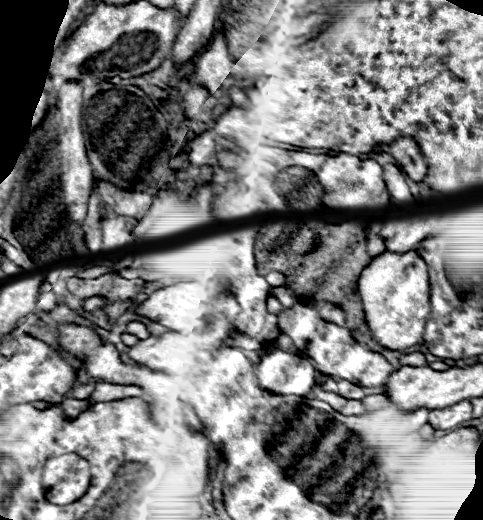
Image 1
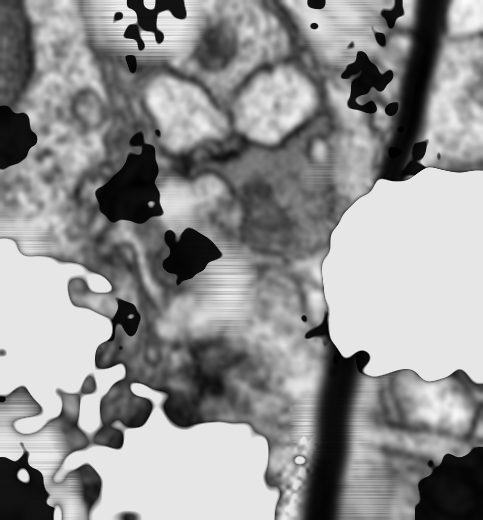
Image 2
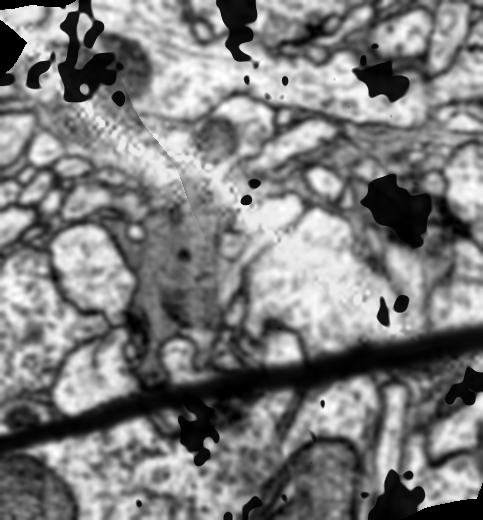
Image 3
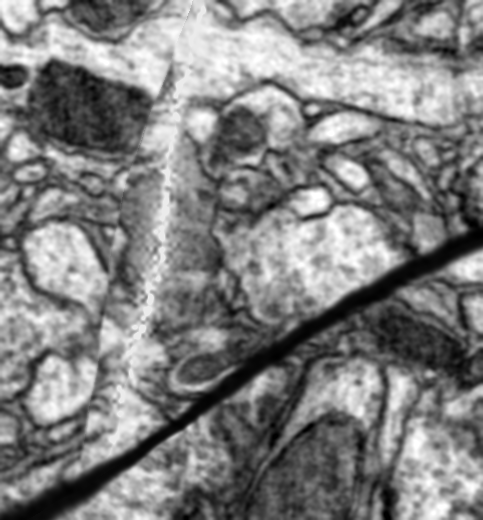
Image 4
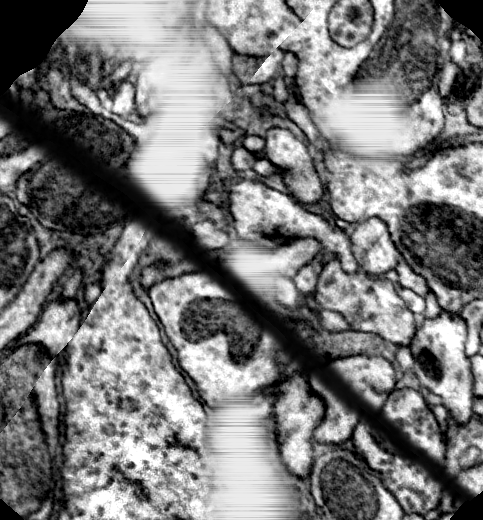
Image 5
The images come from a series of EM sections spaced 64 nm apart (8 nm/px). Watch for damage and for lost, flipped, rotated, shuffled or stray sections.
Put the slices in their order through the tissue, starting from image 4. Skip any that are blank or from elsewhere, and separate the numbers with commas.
4, 3, 2, 1, 5

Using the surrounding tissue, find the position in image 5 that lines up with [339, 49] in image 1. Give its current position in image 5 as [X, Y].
[91, 428]

